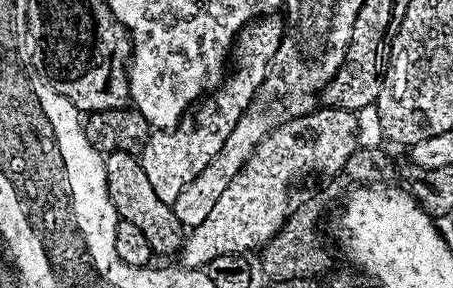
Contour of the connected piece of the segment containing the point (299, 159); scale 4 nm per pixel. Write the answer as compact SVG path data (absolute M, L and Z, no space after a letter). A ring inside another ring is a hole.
M337 106L318 108L309 114L287 120L275 128L251 152L239 172L223 188L219 200L211 208L203 224L192 227L185 235L179 251L180 265L204 268L215 256L248 255L249 250L260 251L283 228L289 217L289 185L304 176L305 170L333 174L345 170L347 160L358 149L357 115Z

